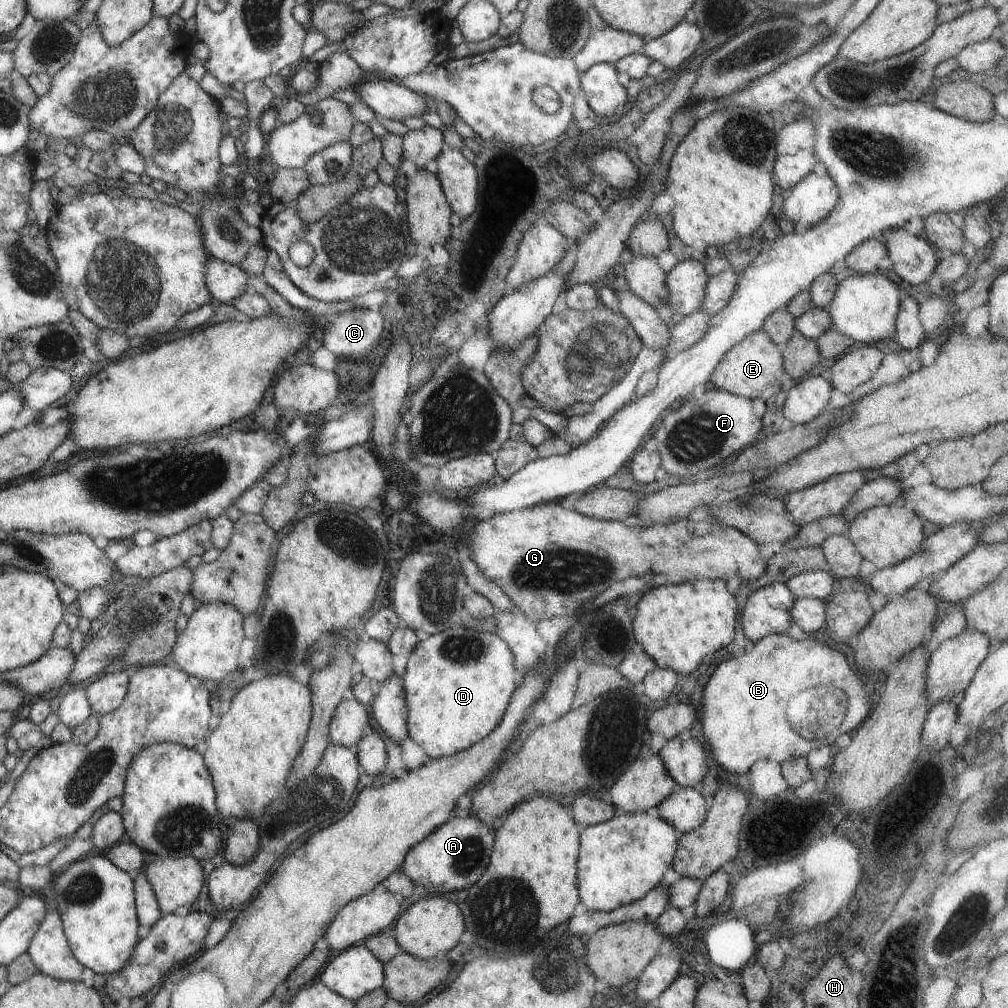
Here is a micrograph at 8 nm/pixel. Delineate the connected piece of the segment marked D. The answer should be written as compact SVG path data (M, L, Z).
M459 624L429 635L418 642L408 655L405 672L400 678L408 738L431 759L465 750L487 736L499 724L511 693L522 680L511 651L495 633L475 632Z

